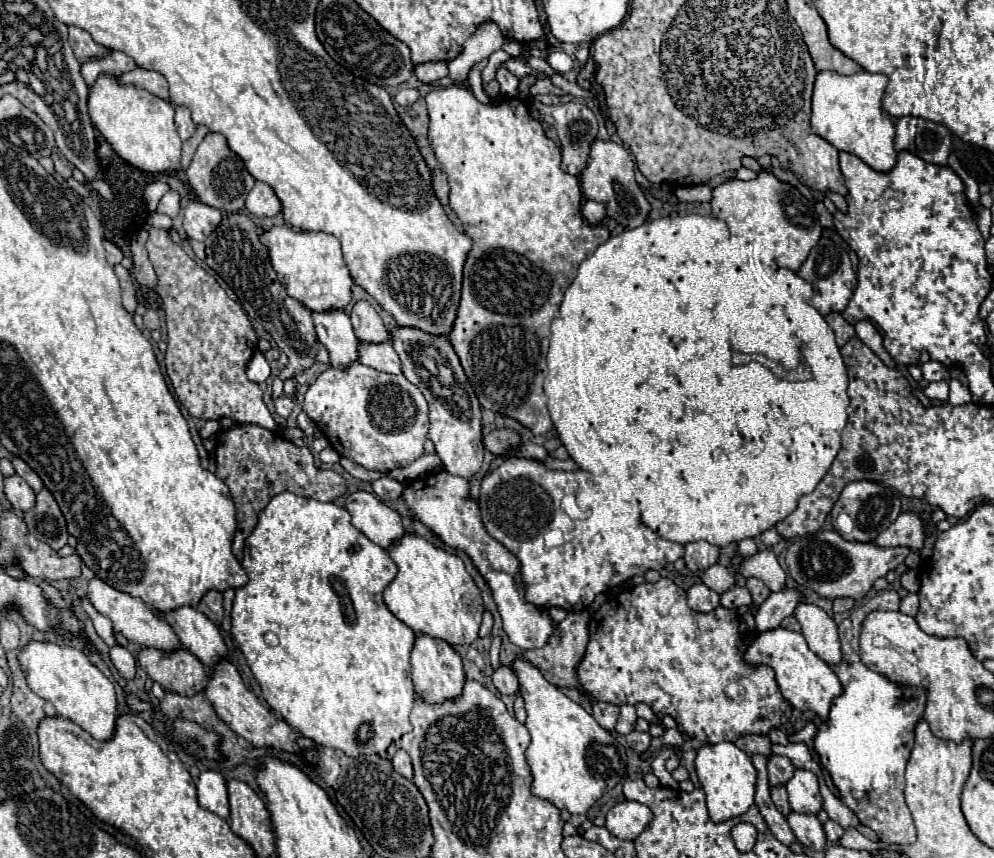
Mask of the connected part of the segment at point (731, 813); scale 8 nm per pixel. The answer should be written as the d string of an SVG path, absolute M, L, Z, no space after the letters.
M715 743L715 745L701 745L695 757L695 771L697 779L707 795L707 809L715 823L741 815L753 805L755 797L755 767L751 757L737 749L733 743Z

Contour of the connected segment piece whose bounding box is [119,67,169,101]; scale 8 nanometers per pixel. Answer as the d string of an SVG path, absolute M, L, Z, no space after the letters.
M137 67L135 71L129 71L123 77L119 77L119 83L133 83L139 89L145 89L145 91L169 101L169 83L157 71L149 71L149 69L139 69Z

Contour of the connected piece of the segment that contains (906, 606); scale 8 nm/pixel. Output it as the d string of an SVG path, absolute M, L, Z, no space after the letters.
M907 593L903 599L901 599L901 609L905 615L911 615L915 617L917 615L917 609L919 609L919 599L915 593Z

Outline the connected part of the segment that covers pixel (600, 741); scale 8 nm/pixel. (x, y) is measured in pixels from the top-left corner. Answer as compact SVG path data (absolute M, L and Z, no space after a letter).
M525 659L513 663L519 677L521 697L525 699L531 745L527 761L533 771L533 795L551 801L557 809L567 809L573 815L585 813L605 791L613 789L625 775L627 755L617 737L603 729L579 703L565 697L555 685L543 679L537 667Z

